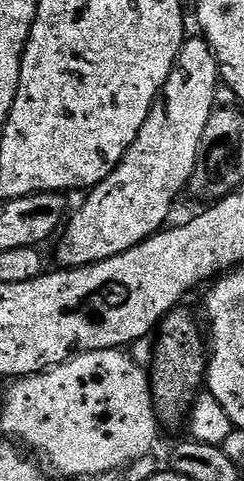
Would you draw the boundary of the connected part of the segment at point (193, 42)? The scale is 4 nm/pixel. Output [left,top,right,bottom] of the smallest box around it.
[59,37,221,268]

